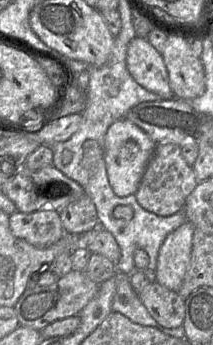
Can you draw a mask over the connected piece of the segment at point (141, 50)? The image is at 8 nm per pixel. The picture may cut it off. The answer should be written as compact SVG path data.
M134 37L127 48L126 65L133 79L162 99L173 98L161 53L146 38Z

